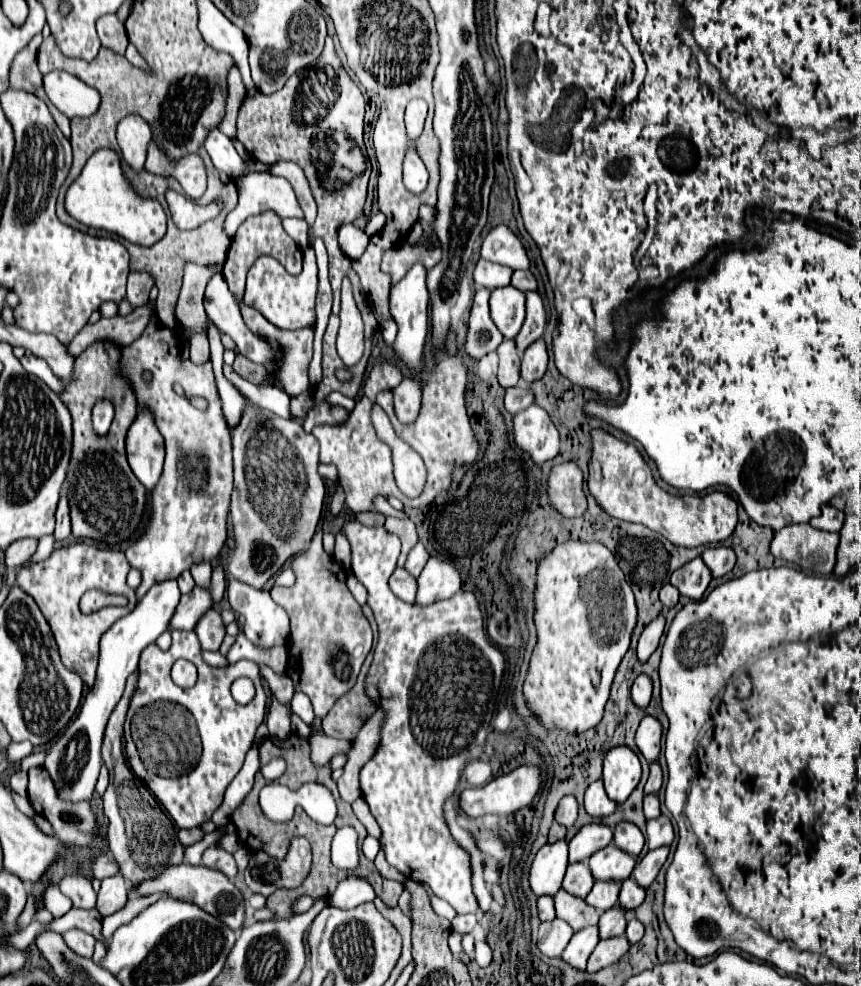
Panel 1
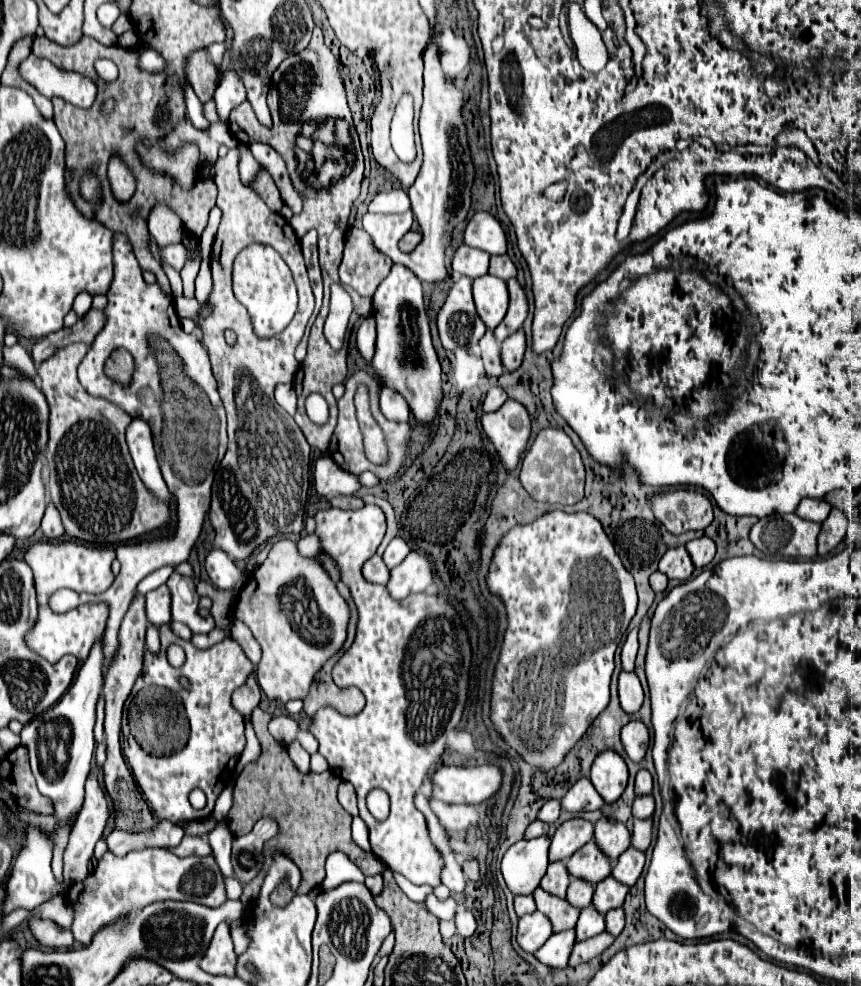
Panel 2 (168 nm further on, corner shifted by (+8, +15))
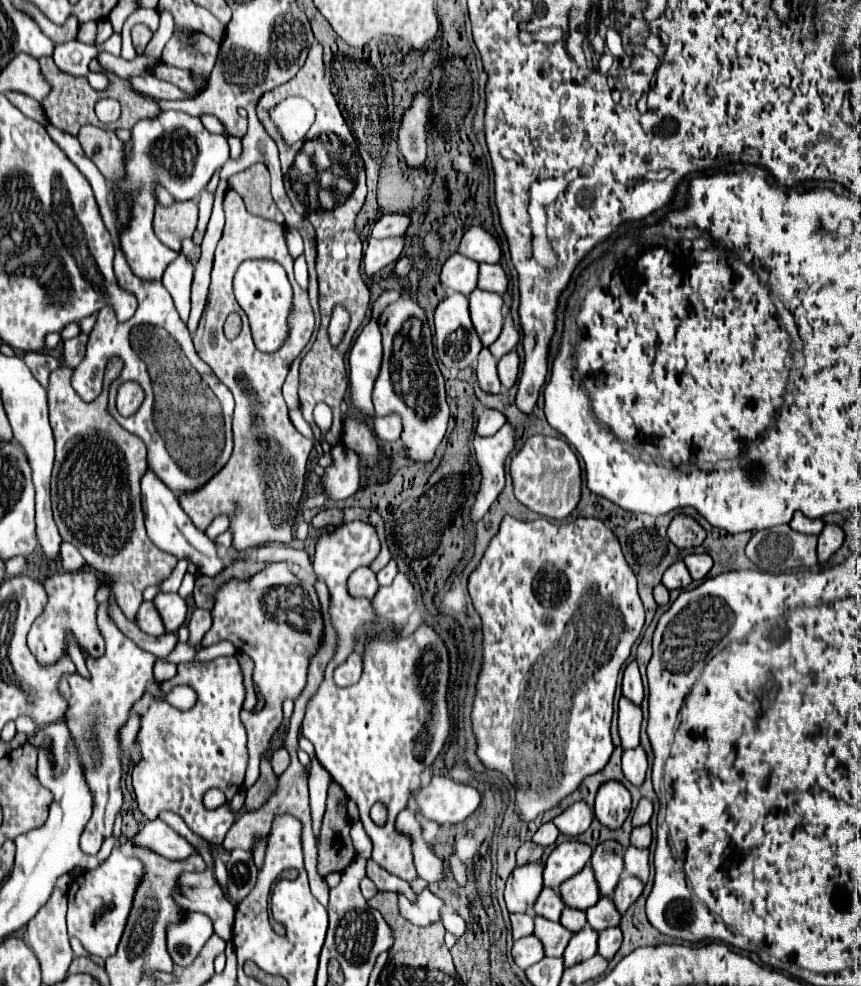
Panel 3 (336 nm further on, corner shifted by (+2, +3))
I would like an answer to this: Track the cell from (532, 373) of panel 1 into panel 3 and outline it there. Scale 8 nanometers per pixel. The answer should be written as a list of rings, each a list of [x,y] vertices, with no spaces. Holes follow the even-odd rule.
[[[514,350],[500,358],[498,376],[500,376],[500,382],[502,382],[502,386],[504,386],[506,390],[514,386],[514,382],[516,382],[516,378],[518,378],[518,370],[520,370],[520,360],[518,360],[518,354],[516,354]]]

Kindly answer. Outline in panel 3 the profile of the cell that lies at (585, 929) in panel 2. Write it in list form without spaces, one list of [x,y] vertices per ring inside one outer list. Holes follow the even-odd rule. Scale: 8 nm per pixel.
[[[582,928],[582,932],[576,932],[566,950],[564,950],[564,968],[576,966],[588,958],[592,958],[596,954],[596,944],[598,944],[598,932],[592,932],[592,928]]]

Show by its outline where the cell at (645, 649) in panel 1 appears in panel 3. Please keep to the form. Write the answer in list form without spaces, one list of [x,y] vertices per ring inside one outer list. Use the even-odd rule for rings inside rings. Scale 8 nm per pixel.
[[[630,662],[624,670],[624,678],[622,678],[622,696],[626,696],[628,700],[632,700],[632,704],[640,704],[644,698],[644,690],[642,690],[642,680],[640,680],[640,672],[638,672],[638,664]]]

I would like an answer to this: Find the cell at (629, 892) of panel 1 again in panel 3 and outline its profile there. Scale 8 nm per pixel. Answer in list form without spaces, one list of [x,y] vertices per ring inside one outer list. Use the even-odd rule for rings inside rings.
[[[600,898],[592,908],[586,910],[586,920],[588,926],[596,932],[618,926],[620,924],[620,914],[614,908],[614,902],[610,898]]]

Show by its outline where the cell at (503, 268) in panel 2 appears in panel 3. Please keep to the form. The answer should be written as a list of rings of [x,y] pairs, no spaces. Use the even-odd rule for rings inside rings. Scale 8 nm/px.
[[[482,262],[480,270],[478,270],[478,288],[496,292],[496,294],[504,294],[508,288],[508,278],[506,278],[502,266]]]

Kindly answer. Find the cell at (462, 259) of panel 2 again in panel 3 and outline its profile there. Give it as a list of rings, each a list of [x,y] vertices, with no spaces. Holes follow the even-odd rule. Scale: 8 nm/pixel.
[[[454,252],[440,270],[440,284],[446,290],[456,290],[468,296],[478,284],[478,262]]]

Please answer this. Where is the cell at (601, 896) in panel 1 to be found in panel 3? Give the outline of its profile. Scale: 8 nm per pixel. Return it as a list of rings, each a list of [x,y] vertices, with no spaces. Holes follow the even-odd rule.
[[[564,908],[562,916],[560,916],[560,924],[570,932],[578,932],[586,926],[586,914],[576,908]]]

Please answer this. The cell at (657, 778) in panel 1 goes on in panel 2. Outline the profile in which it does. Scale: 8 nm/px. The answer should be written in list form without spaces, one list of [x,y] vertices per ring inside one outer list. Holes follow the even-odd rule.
[[[642,768],[636,776],[636,794],[650,794],[652,792],[652,774]]]

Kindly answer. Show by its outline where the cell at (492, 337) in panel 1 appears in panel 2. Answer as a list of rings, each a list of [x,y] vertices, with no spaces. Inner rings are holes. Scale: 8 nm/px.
[[[462,276],[458,282],[454,282],[444,306],[438,312],[442,346],[446,350],[456,350],[458,346],[476,346],[486,330],[486,324],[480,320],[480,316],[476,316],[472,280]]]

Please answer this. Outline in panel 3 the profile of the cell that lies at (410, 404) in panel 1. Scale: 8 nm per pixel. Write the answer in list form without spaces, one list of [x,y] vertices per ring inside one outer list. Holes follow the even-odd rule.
[[[396,414],[386,416],[386,418],[374,418],[372,430],[374,430],[374,436],[384,444],[384,442],[394,442],[400,438],[402,424],[400,424],[400,418]]]

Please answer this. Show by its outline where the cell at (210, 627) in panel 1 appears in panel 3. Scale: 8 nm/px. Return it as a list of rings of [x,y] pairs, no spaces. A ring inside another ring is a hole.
[[[158,594],[154,596],[154,606],[162,616],[166,632],[176,632],[186,620],[186,602],[178,594]]]

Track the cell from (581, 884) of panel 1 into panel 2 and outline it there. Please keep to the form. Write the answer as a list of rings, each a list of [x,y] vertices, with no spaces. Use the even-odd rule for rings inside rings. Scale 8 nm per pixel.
[[[558,860],[558,862],[552,862],[552,864],[548,866],[548,872],[544,874],[540,886],[542,886],[546,892],[554,894],[554,896],[564,896],[564,892],[568,890],[570,880],[572,880],[572,876],[568,876],[568,870],[564,868],[564,862]]]

